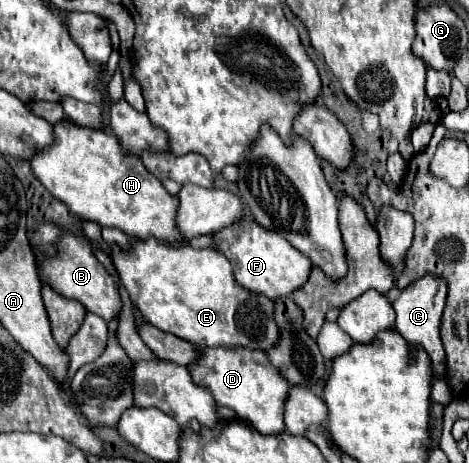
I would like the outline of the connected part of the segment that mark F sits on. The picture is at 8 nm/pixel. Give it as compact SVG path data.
M250 219L238 221L228 229L214 233L214 243L216 249L222 251L234 265L236 281L244 289L262 293L270 299L278 299L294 293L294 289L300 289L308 281L312 271L312 261L306 255L298 253L282 235L268 233L256 221Z

